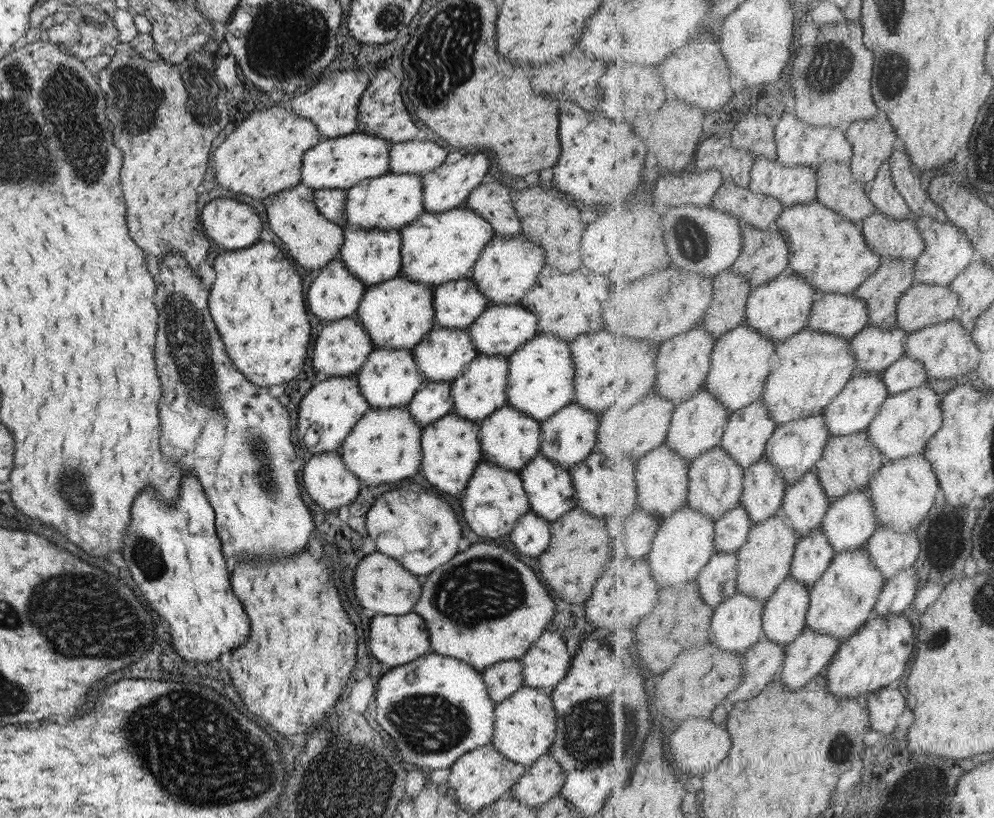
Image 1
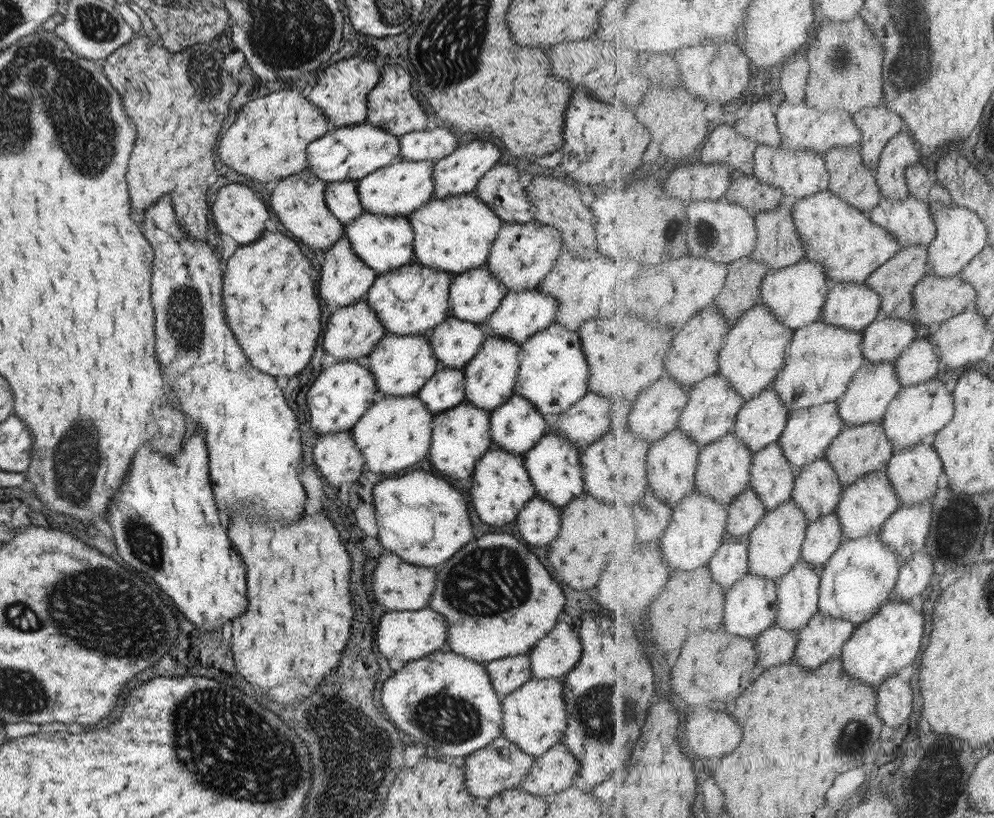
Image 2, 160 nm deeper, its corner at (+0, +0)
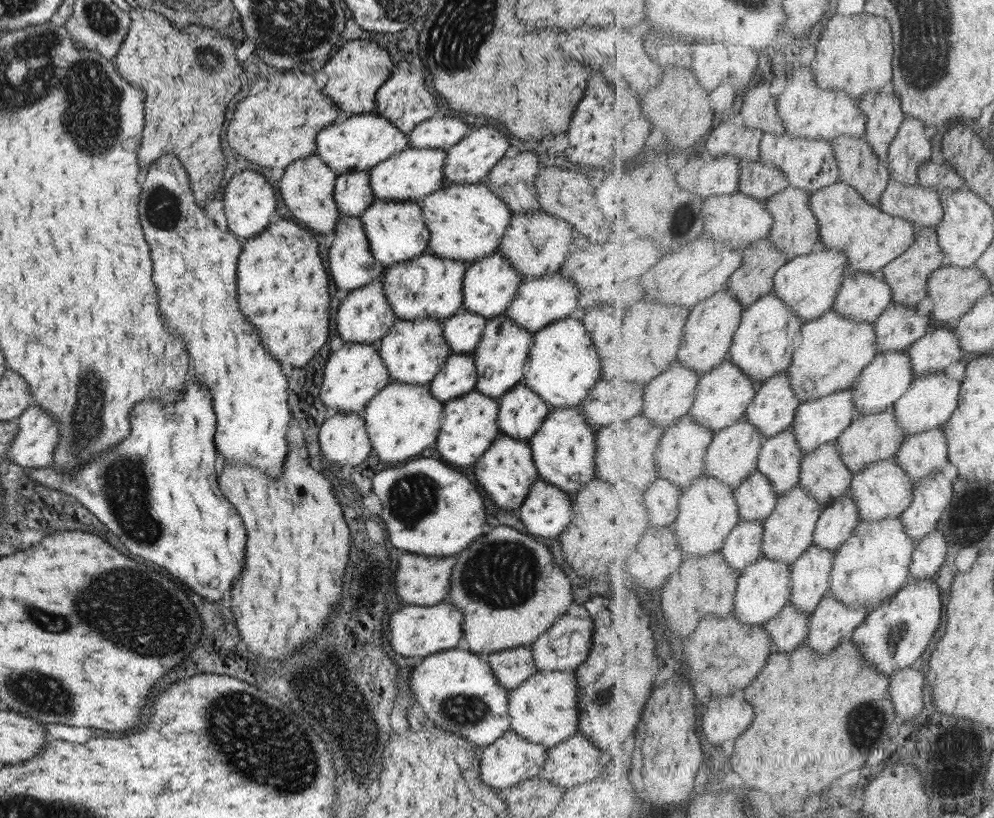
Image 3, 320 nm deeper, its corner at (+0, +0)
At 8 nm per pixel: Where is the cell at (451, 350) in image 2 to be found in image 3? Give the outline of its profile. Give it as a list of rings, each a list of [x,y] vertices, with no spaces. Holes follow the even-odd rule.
[[[465,309],[457,310],[442,323],[442,335],[453,354],[472,354],[479,342],[484,329],[486,318],[467,312]]]

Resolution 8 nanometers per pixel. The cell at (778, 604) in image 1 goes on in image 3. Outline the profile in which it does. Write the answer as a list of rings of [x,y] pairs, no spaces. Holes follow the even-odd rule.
[[[812,545],[792,564],[792,595],[790,601],[809,616],[832,587],[832,570],[836,552]]]

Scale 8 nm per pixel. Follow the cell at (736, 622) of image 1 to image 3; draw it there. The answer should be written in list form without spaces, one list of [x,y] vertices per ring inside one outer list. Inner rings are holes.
[[[761,557],[756,563],[745,567],[738,577],[738,589],[736,592],[735,614],[740,621],[750,625],[764,625],[775,618],[778,612],[790,601],[792,595],[792,565],[785,561],[771,560]]]

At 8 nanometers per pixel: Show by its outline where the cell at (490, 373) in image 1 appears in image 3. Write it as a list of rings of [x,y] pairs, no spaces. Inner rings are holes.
[[[505,315],[487,319],[481,338],[472,353],[477,373],[474,390],[497,400],[507,389],[522,382],[531,345],[532,333],[517,326]]]

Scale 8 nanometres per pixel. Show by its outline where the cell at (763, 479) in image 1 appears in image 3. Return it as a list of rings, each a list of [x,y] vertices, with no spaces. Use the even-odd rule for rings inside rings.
[[[791,426],[765,439],[760,450],[758,469],[773,481],[775,492],[780,496],[799,484],[804,455]]]

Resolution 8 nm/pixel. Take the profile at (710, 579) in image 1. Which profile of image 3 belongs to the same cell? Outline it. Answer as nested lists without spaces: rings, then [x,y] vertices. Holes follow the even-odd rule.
[[[740,519],[721,549],[726,561],[737,571],[756,563],[764,554],[764,521]]]

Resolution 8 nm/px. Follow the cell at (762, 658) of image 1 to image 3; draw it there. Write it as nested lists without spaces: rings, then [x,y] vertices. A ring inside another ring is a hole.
[[[789,601],[783,610],[764,626],[772,636],[774,649],[789,653],[805,642],[809,636],[810,624],[811,617]]]

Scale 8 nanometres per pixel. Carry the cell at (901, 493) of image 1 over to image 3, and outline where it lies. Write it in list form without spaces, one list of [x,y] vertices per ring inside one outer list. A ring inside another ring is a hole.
[[[933,429],[908,436],[895,458],[917,486],[922,478],[943,470],[950,462],[945,430]]]

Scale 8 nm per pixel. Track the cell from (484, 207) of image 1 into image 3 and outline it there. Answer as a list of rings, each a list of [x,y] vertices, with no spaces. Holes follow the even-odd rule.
[[[523,151],[512,158],[505,156],[498,160],[486,174],[483,183],[502,198],[503,204],[509,208],[512,215],[527,214],[540,209],[534,187],[534,180],[537,176],[535,172],[537,172],[537,156],[533,152]]]

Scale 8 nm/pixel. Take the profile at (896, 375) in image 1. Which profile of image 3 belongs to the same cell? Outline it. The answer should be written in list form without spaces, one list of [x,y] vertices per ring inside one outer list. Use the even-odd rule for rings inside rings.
[[[937,325],[907,350],[916,376],[941,373],[953,362],[966,359],[958,334],[948,325]]]

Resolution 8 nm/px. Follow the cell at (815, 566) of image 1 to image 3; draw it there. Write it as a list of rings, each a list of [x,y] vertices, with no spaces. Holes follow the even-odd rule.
[[[849,493],[845,494],[823,509],[817,523],[813,545],[837,552],[852,538],[860,518],[862,516],[857,501],[849,496]]]

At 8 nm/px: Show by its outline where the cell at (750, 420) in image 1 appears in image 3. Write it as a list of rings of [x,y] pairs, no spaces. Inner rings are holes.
[[[783,371],[758,385],[757,396],[743,419],[757,425],[767,439],[793,426],[802,403],[790,383],[789,372]]]

